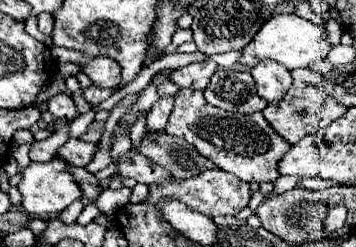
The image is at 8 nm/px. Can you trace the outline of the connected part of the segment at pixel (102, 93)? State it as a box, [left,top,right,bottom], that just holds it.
[83,85,113,105]

